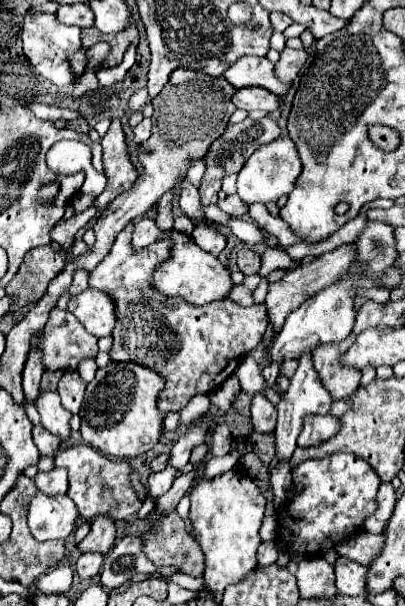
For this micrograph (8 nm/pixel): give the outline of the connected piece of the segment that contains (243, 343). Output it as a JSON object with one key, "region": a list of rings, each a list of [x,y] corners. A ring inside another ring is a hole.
{"region":[[[133,224],[117,236],[111,252],[90,272],[88,284],[119,300],[117,324],[111,334],[111,360],[137,362],[163,374],[167,386],[159,396],[159,410],[181,410],[195,394],[207,394],[225,382],[237,370],[241,358],[259,344],[267,328],[265,304],[243,308],[231,300],[221,300],[207,306],[191,306],[179,298],[161,296],[151,284],[151,272],[157,262],[169,258],[171,244],[159,240],[135,252],[131,248],[131,232]]]}

